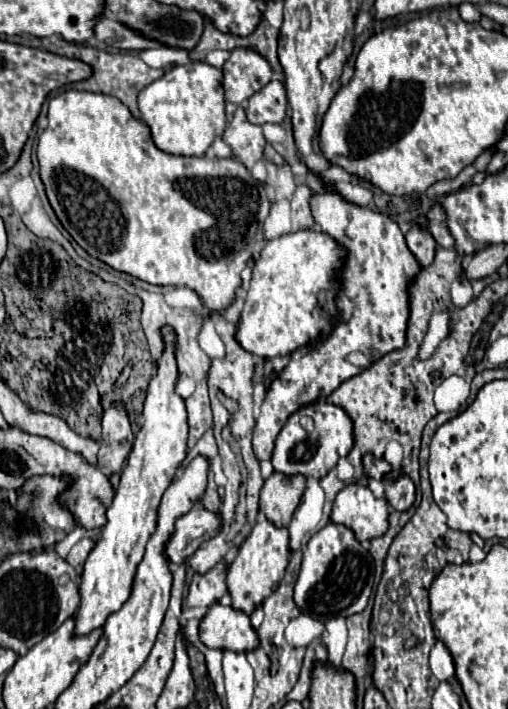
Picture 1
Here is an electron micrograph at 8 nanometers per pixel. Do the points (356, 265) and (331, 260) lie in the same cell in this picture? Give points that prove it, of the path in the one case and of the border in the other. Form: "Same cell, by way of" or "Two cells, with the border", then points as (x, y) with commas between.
Two cells, with the border (336, 302), (337, 295), (343, 286), (342, 274), (347, 262), (348, 251), (339, 241), (327, 235), (327, 233), (323, 233), (318, 228)

